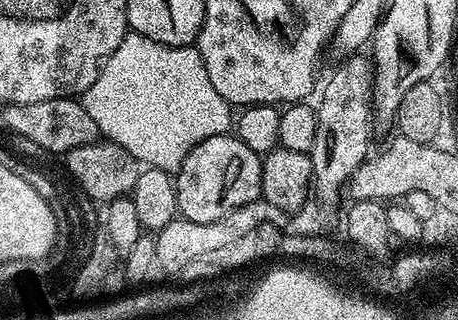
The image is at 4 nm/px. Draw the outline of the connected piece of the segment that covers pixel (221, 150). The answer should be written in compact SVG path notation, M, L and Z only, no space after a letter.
M222 133L197 143L189 155L185 155L181 167L173 177L178 216L182 220L204 225L222 221L233 211L260 200L263 196L262 166L262 156L249 151L249 147L245 147L245 143L241 143L237 136Z

